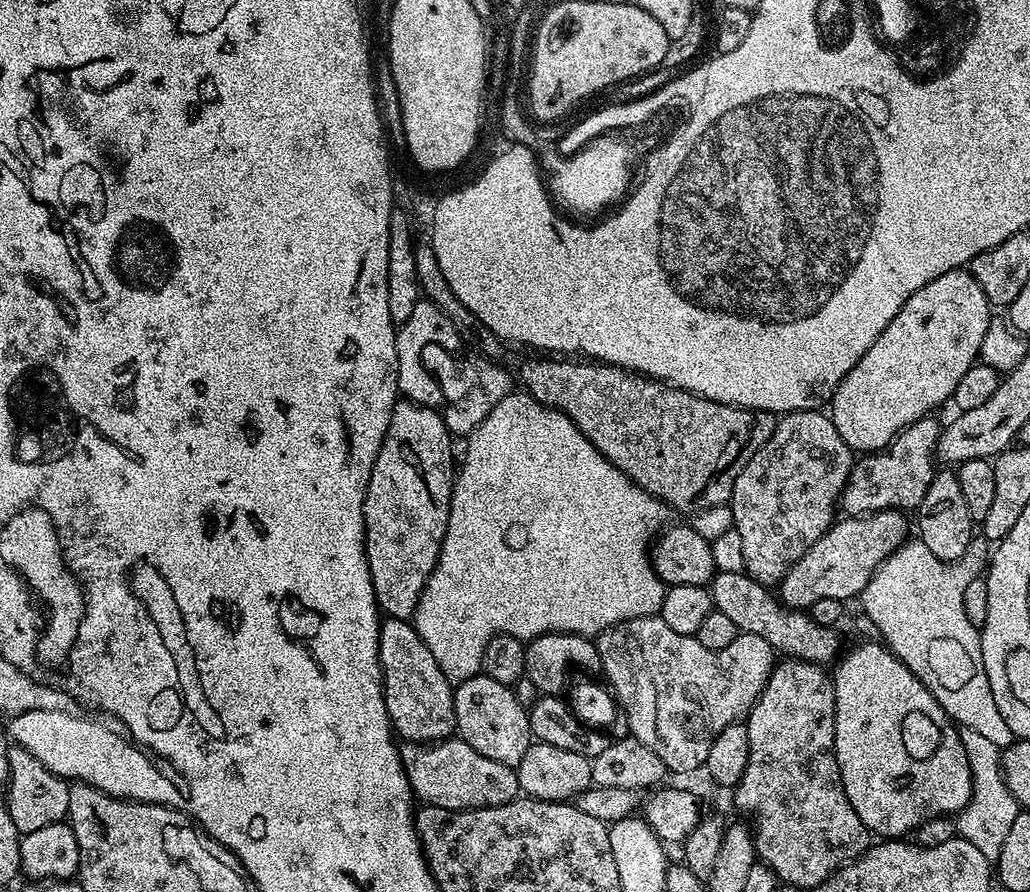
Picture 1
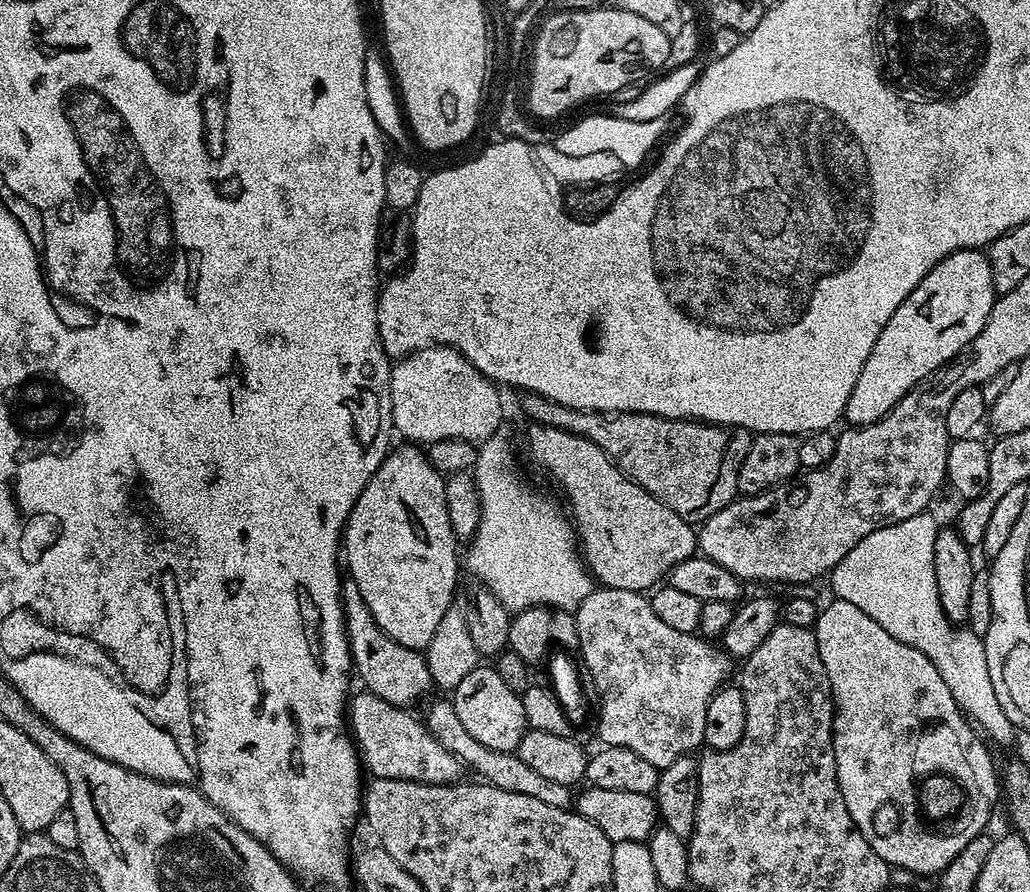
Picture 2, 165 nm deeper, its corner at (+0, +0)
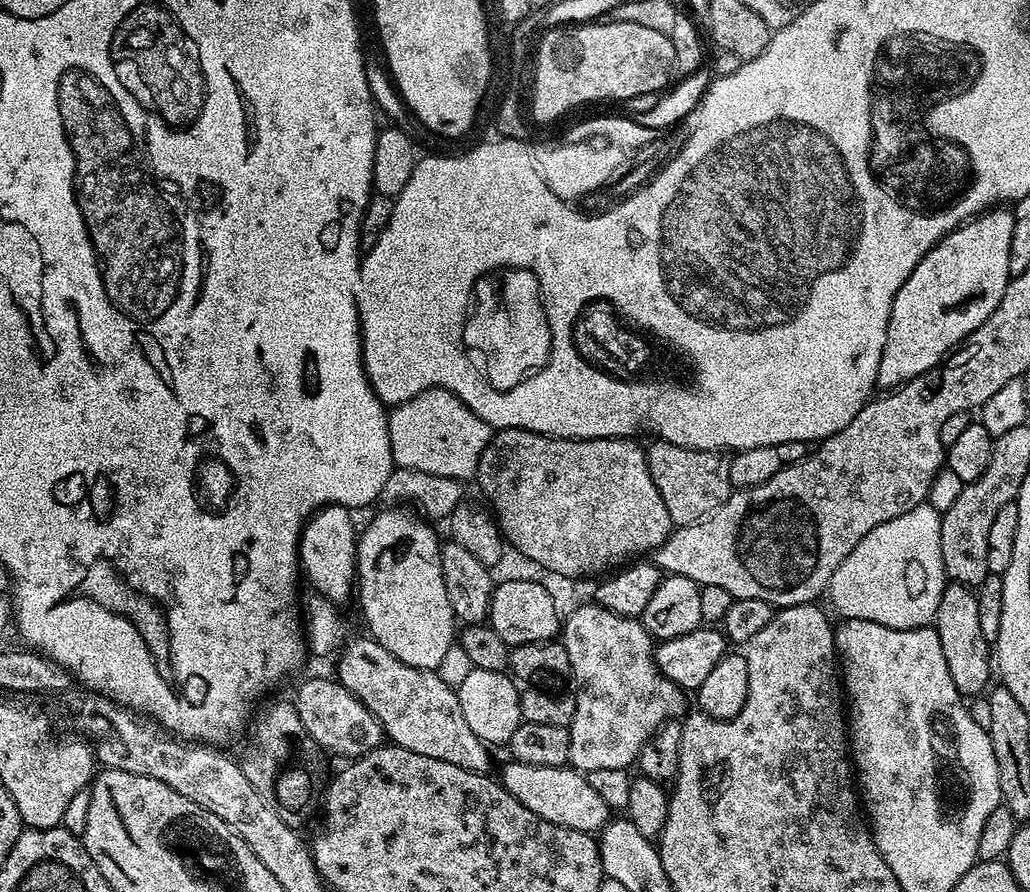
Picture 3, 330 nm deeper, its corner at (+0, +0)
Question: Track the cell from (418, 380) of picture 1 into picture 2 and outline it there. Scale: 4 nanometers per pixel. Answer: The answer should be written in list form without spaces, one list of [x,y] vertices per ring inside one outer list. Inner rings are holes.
[[[432,345],[426,348],[420,348],[416,352],[412,352],[411,355],[406,357],[401,357],[392,367],[390,382],[390,392],[391,392],[391,412],[392,412],[392,422],[393,429],[400,435],[400,433],[410,439],[414,444],[429,444],[434,441],[444,441],[450,439],[462,439],[464,441],[470,441],[474,446],[484,443],[492,436],[497,435],[500,430],[499,426],[502,422],[502,416],[504,410],[502,408],[502,400],[500,398],[499,387],[491,380],[485,378],[480,371],[477,370],[472,363],[469,362],[465,356],[461,355],[456,348],[452,348],[448,345]]]

